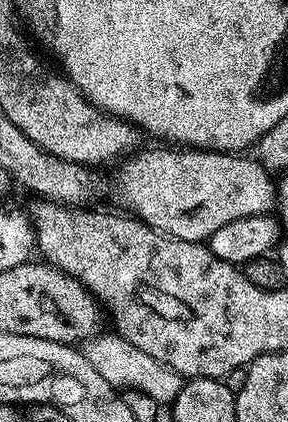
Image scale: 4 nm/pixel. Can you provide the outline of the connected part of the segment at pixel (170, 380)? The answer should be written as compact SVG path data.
M96 332L82 342L81 352L89 361L90 366L93 367L93 371L97 371L97 375L101 375L101 379L105 379L105 383L109 383L116 391L135 390L143 392L158 403L174 401L177 394L183 390L184 378L169 367L157 363L157 359L145 355L145 351L133 347L133 343L121 339L118 333L106 332Z

